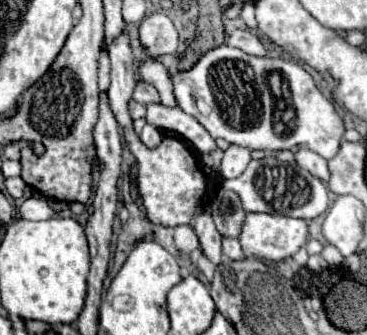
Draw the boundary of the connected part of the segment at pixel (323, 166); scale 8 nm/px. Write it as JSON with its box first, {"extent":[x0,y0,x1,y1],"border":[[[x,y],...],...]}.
{"extent":[296,150,330,182],"border":[[[300,150],[300,152],[296,152],[296,162],[298,162],[298,166],[302,166],[304,170],[308,170],[316,178],[320,178],[322,182],[328,182],[330,180],[328,162],[320,154],[316,154],[312,150]]]}

